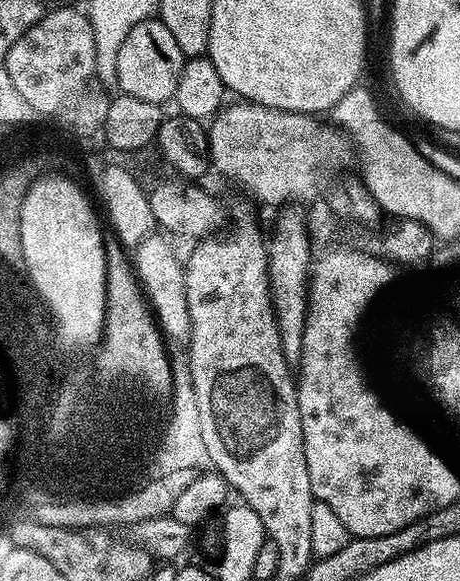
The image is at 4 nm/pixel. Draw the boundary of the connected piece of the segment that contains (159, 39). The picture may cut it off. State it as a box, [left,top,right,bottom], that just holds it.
[116,19,187,106]

